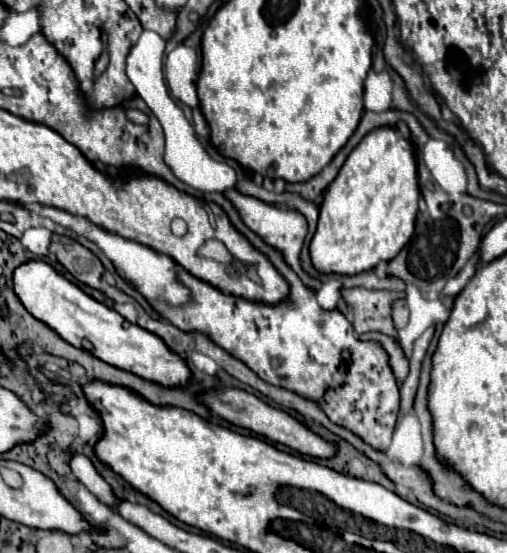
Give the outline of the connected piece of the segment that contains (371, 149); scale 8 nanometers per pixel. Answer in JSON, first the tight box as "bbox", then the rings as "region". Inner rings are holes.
{"bbox":[310,130,418,276],"region":[[[372,130],[356,150],[346,158],[332,186],[320,204],[320,218],[316,234],[310,242],[312,266],[322,274],[342,274],[354,276],[364,270],[376,268],[380,262],[390,262],[406,246],[414,234],[414,220],[418,212],[418,178],[416,178],[416,158],[410,150],[410,144],[392,130]]]}

